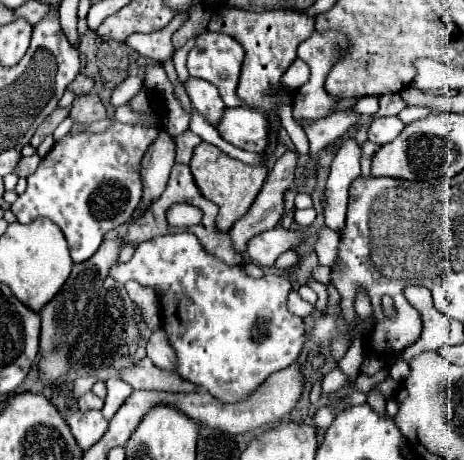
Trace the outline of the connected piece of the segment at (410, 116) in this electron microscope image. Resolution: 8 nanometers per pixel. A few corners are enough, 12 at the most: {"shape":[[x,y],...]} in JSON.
{"shape":[[408,106],[398,114],[404,124],[434,114],[426,106]]}

